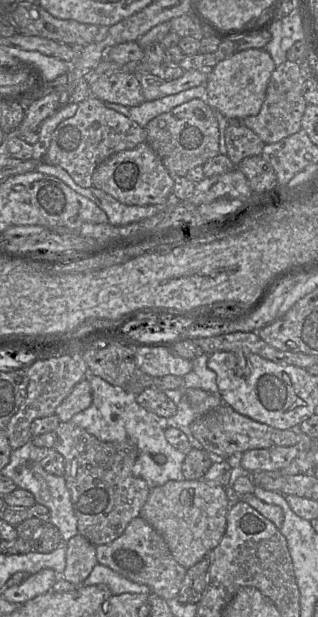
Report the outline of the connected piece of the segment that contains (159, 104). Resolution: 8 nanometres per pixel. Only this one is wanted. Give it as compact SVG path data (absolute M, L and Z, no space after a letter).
M205 84L181 91L177 94L168 95L152 101L144 101L137 106L123 106L113 102L104 102L107 108L123 114L139 126L145 128L150 120L156 116L166 113L176 106L179 106L192 99L199 98L205 100Z

